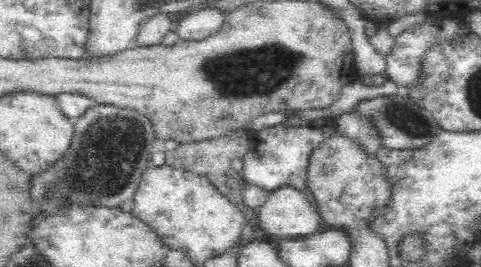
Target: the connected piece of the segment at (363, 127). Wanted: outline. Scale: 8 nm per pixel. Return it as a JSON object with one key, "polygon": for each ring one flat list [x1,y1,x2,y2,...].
{"polygon":[[357,107,340,113,333,121,338,124,339,132,358,138,369,153,377,153,377,150,385,148,382,132,374,119,363,114]]}

